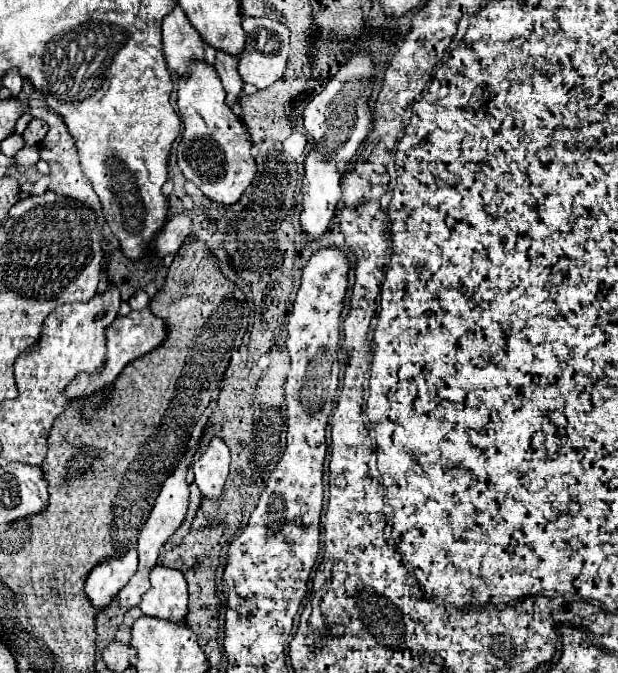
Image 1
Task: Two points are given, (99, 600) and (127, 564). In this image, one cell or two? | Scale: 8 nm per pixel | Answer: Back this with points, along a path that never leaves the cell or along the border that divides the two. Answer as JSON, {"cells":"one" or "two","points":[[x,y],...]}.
{"cells":"one","points":[[110,582]]}

